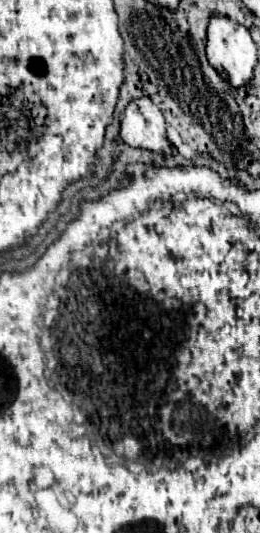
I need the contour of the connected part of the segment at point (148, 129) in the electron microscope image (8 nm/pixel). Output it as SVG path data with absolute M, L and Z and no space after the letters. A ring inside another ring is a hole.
M147 98L131 100L121 114L121 140L133 148L147 148L169 154L171 142L165 136L165 120L161 110Z

